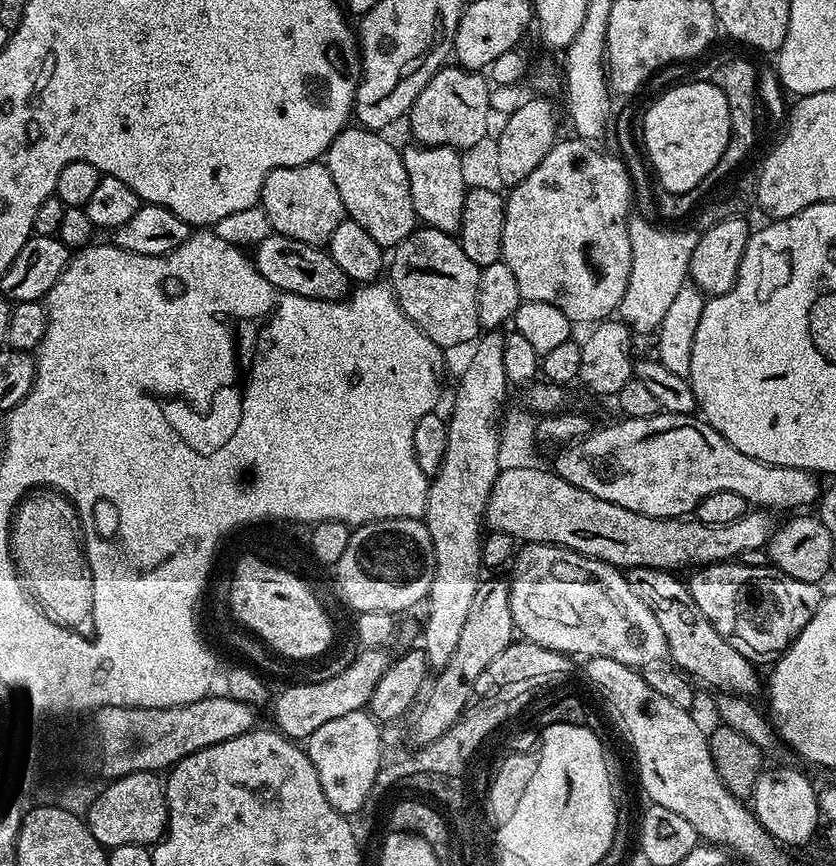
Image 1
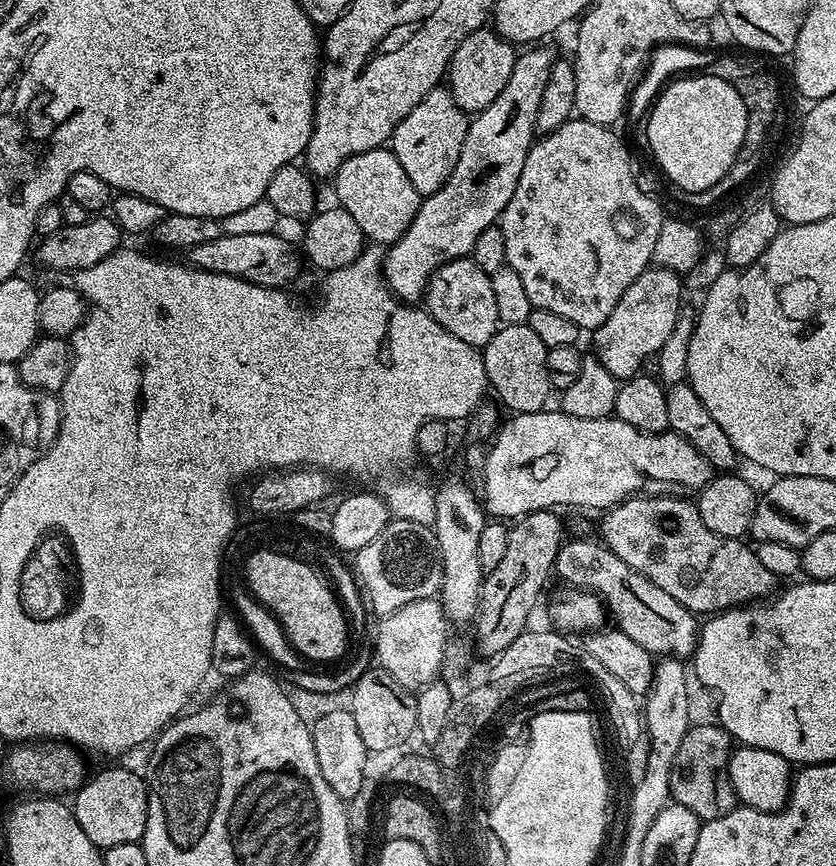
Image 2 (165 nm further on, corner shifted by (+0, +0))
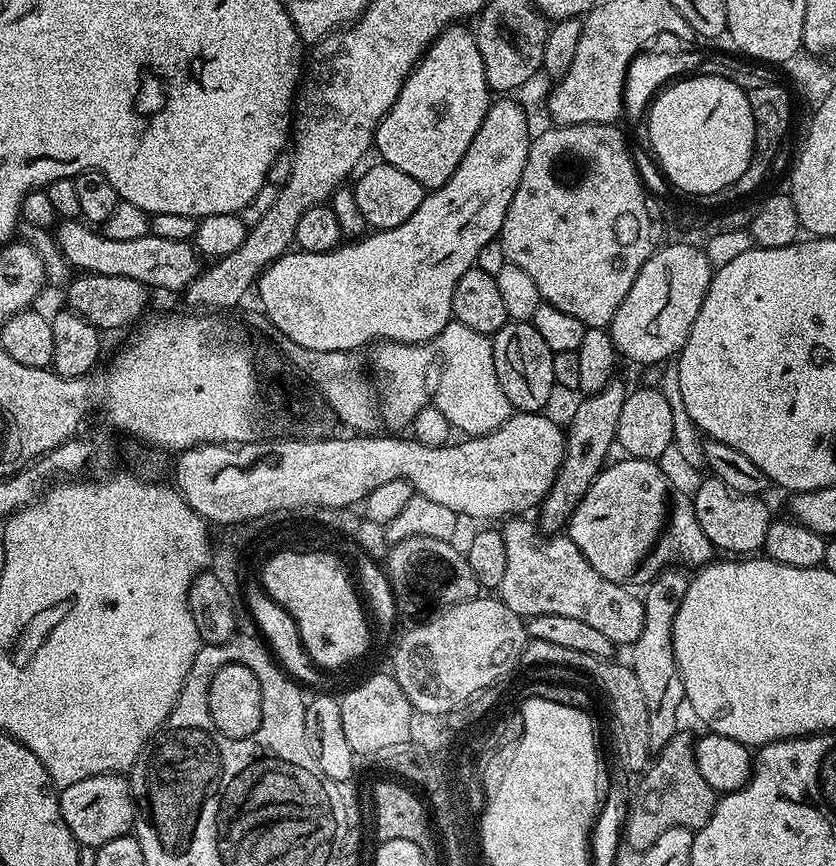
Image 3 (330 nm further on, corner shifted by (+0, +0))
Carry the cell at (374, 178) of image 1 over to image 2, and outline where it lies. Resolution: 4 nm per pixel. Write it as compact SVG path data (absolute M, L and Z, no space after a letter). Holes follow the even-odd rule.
M387 147L354 154L342 162L334 177L339 207L344 208L358 222L362 234L371 243L391 246L414 222L420 209L421 195L414 190L402 162Z

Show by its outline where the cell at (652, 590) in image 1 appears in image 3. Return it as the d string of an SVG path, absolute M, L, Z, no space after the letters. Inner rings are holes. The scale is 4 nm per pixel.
M508 518L503 521L504 526L499 529L501 538L505 540L506 548L506 570L502 577L502 582L498 587L499 599L504 601L514 614L522 618L541 616L542 614L566 614L566 618L579 618L581 622L587 622L589 626L594 626L594 630L599 630L601 634L606 634L613 645L631 646L636 643L642 634L644 625L644 602L639 595L636 596L625 585L615 584L608 581L586 562L586 558L578 546L567 534L552 534L545 538L543 535L536 536L538 528L532 524L528 518Z

